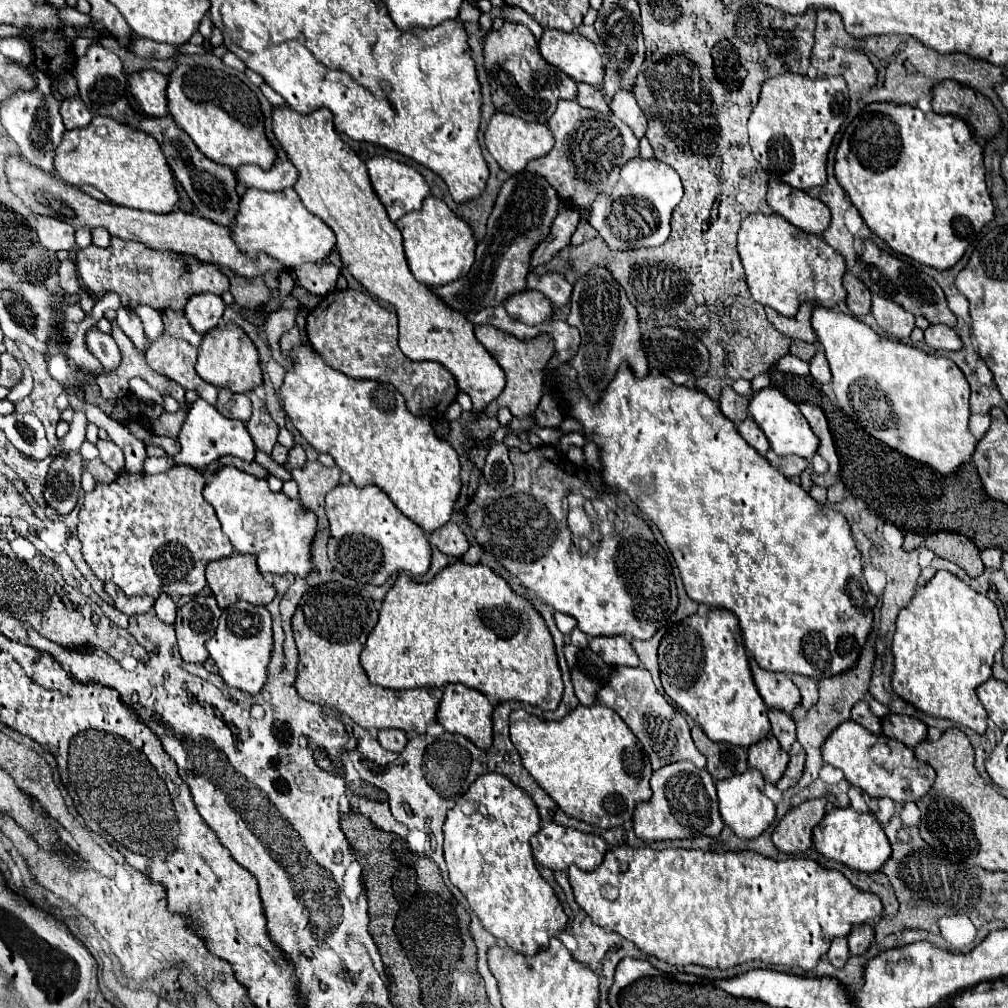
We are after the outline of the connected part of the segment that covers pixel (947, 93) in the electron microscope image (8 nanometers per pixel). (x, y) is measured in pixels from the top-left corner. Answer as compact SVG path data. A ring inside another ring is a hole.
M943 80L933 86L933 112L949 114L969 122L975 136L987 138L999 132L999 116L993 104L973 88L963 88L955 80Z

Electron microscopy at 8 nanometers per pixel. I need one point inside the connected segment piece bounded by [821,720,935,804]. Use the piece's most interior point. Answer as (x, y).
(880, 766)

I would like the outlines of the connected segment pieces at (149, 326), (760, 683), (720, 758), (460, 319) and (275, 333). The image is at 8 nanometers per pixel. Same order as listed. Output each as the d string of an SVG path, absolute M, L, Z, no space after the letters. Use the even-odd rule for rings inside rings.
M139 306L135 312L137 312L137 316L139 316L141 322L143 322L143 330L145 330L147 342L153 344L153 342L165 332L161 314L157 314L157 312L155 312L153 308L149 308L149 306Z
M751 658L751 672L753 672L753 680L755 686L761 694L761 698L765 700L765 704L769 708L779 708L787 714L793 712L793 708L799 704L801 696L799 696L799 688L791 682L791 678L783 672L771 672L771 670L763 670L761 666L757 666L757 662Z
M693 726L693 742L701 754L707 756L707 772L715 780L731 778L747 770L747 752L741 746L713 742L705 736L701 726Z
M287 104L273 108L273 134L281 148L285 150L289 162L299 172L299 178L293 186L293 190L299 194L305 208L313 214L317 214L337 236L337 250L343 262L343 268L353 274L353 278L367 288L373 296L387 300L395 306L399 316L399 348L405 352L411 360L433 360L443 364L457 380L459 388L467 392L473 400L473 410L481 412L489 402L493 402L503 386L505 386L505 374L501 366L493 360L493 356L477 342L473 334L473 324L457 310L445 306L445 302L427 286L417 282L413 274L409 272L407 258L403 252L403 238L399 228L389 220L383 204L379 198L371 192L371 182L365 164L361 158L339 138L335 126L333 126L333 114L329 108L319 108L311 114L299 114L291 110Z
M279 308L279 310L271 312L265 318L265 324L263 324L263 332L265 332L269 348L271 348L271 358L275 358L287 371L291 370L293 362L289 359L287 361L287 358L281 354L281 350L279 350L279 338L287 330L291 330L295 326L295 316L297 316L295 310Z

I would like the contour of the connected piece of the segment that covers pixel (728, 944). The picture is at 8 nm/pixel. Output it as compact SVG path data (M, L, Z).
M617 846L611 848L605 854L605 860L599 868L591 872L583 872L577 866L569 866L569 884L573 888L577 904L591 916L591 920L607 930L613 930L621 934L623 938L631 940L637 948L641 948L645 954L653 954L665 962L685 966L685 964L701 964L707 968L733 968L737 964L749 962L749 960L763 960L767 964L783 964L783 966L795 966L799 964L803 970L813 970L817 966L817 960L829 950L829 944L837 936L847 936L853 924L863 924L865 920L879 916L883 912L881 900L875 894L857 890L841 872L827 870L819 866L811 858L797 858L797 860L771 860L757 852L703 852L703 850L687 850L687 848L667 848L667 850L651 850L651 848L631 848L631 846Z

